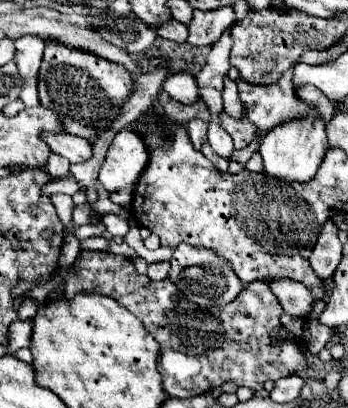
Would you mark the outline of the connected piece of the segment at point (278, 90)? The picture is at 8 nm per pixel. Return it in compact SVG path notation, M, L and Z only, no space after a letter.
M291 69L273 85L253 85L253 83L243 81L243 79L237 79L235 83L239 87L239 99L241 99L243 109L245 109L245 119L249 119L263 133L275 129L281 123L287 123L287 121L293 121L299 117L319 117L317 109L313 109L311 105L307 105L305 101L301 101L295 95L293 85L291 85Z

